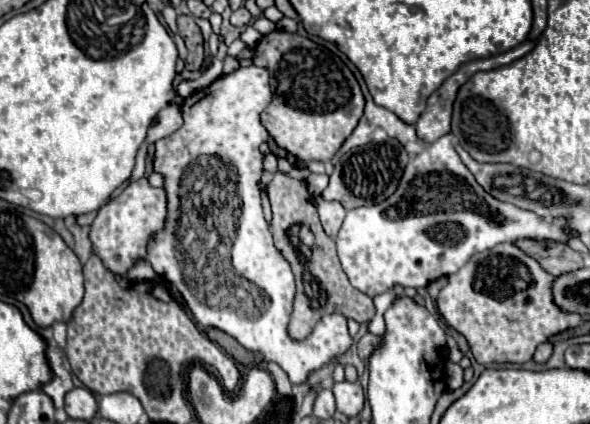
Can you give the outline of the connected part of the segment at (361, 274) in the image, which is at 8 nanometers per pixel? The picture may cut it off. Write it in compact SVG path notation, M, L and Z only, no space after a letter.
M451 132L441 136L409 160L397 192L385 202L347 212L335 242L345 274L363 294L375 298L395 284L403 288L427 286L441 276L455 274L473 254L501 242L517 238L567 242L563 228L487 194L461 162L451 138Z

